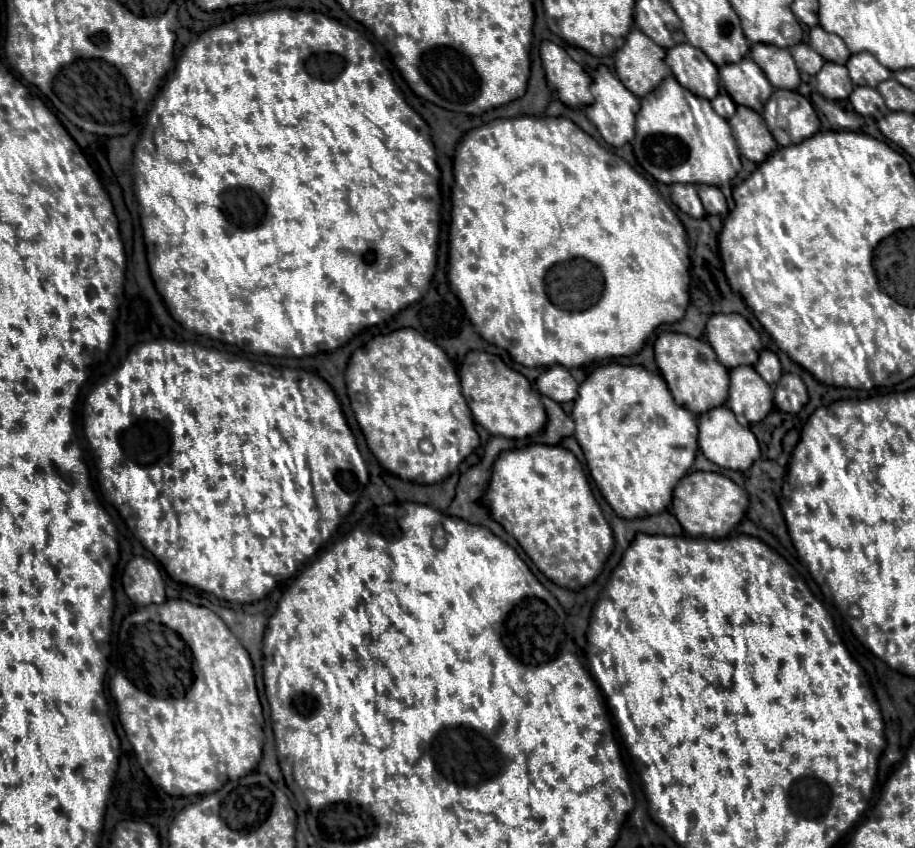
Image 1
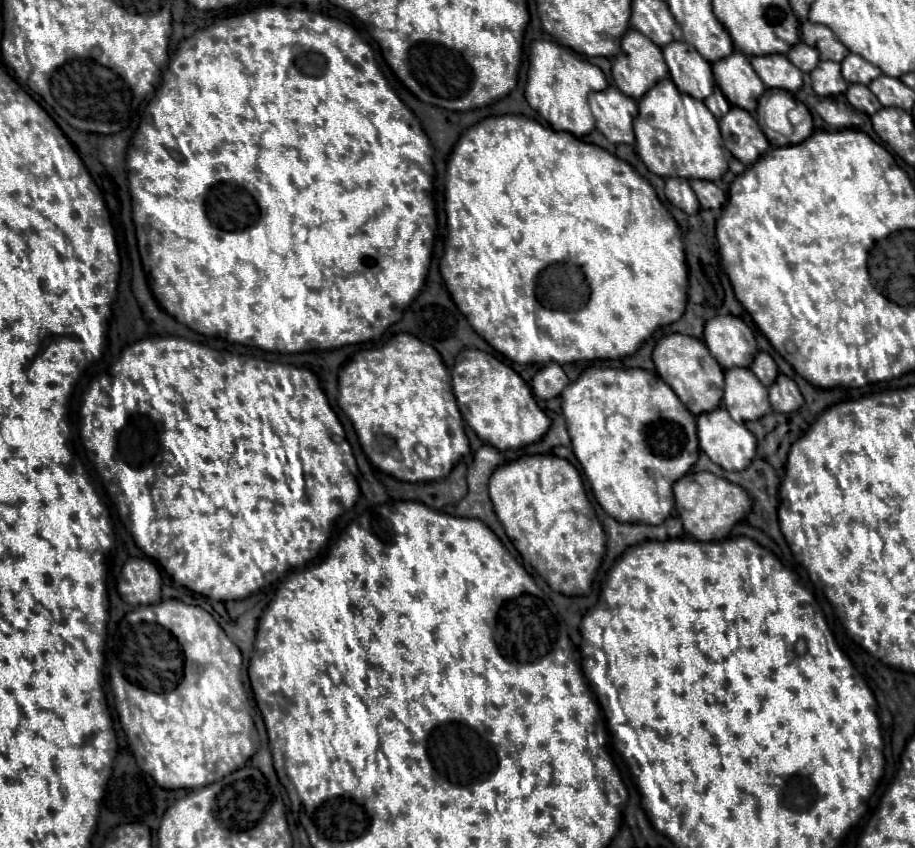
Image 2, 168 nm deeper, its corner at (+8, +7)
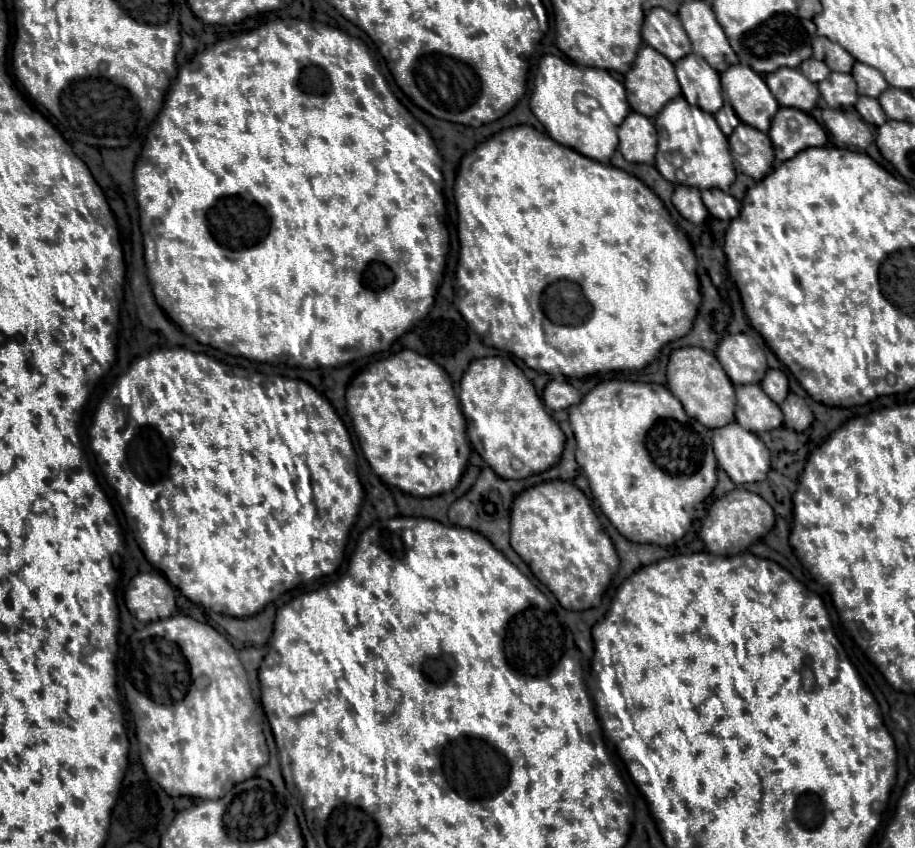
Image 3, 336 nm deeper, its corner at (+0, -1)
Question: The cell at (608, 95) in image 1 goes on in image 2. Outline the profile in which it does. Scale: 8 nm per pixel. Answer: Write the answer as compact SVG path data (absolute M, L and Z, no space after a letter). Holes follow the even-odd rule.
M615 86L589 94L589 106L595 118L595 128L613 144L633 144L633 120L637 116L637 102L625 96Z

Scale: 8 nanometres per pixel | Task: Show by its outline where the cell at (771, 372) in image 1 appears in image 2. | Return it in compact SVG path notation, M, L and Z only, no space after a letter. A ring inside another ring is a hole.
M759 352L755 356L755 360L751 364L751 370L761 380L761 384L765 384L765 386L773 384L773 380L777 378L777 364L767 352Z

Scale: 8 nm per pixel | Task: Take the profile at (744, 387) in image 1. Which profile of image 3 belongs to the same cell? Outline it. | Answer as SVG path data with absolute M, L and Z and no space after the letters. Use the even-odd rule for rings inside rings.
M759 384L737 386L737 410L735 420L749 432L767 432L783 426L783 416L777 404L765 396Z

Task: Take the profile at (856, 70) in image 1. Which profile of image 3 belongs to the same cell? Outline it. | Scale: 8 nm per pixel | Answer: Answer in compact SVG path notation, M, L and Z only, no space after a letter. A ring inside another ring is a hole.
M855 62L851 74L853 74L855 82L857 82L857 92L861 96L873 96L873 98L877 98L883 90L889 88L889 84L885 82L883 74L879 70L867 66L867 64Z

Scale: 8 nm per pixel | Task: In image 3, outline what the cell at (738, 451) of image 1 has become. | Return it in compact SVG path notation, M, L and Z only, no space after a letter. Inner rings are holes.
M737 422L713 430L713 450L729 478L735 484L761 482L771 470L771 452L753 432L747 432Z

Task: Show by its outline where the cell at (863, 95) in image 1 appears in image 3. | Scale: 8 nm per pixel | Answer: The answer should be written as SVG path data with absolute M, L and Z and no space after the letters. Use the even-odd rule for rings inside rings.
M859 96L857 104L855 104L857 112L861 114L861 118L873 126L881 126L885 124L885 114L881 110L881 104L877 98L869 98L869 96Z

